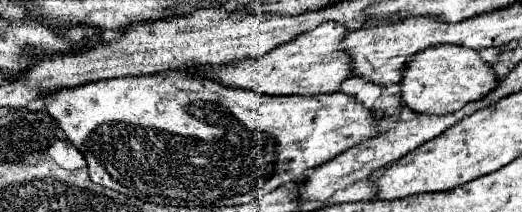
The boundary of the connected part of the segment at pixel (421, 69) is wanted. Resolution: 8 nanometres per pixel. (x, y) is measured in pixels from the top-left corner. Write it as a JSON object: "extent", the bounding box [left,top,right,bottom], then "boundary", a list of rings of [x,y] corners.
{"extent":[400,45,498,115],"boundary":[[[438,45],[412,57],[410,65],[406,65],[404,69],[400,87],[404,105],[410,107],[414,113],[448,115],[472,101],[484,99],[498,87],[498,75],[494,73],[490,63],[480,59],[478,51],[458,45]]]}

